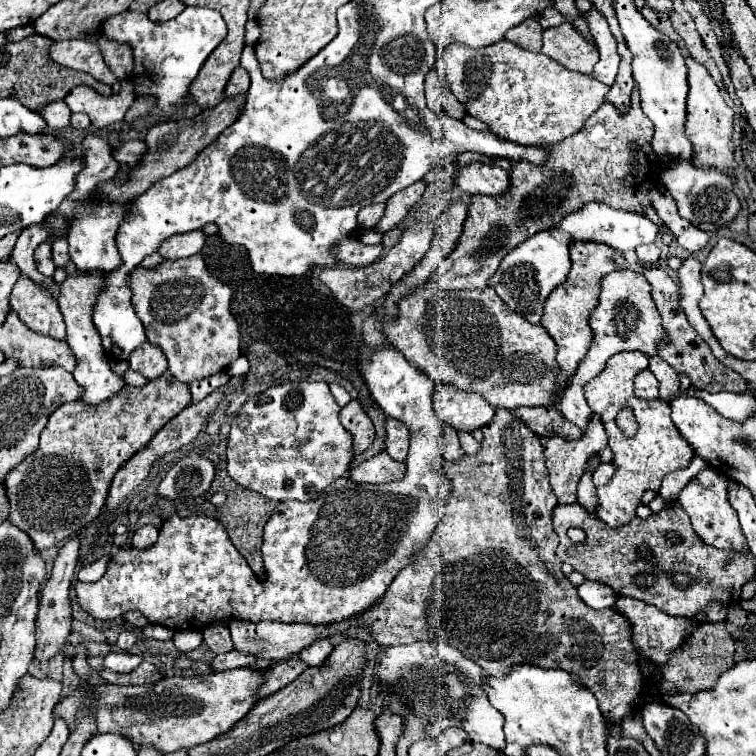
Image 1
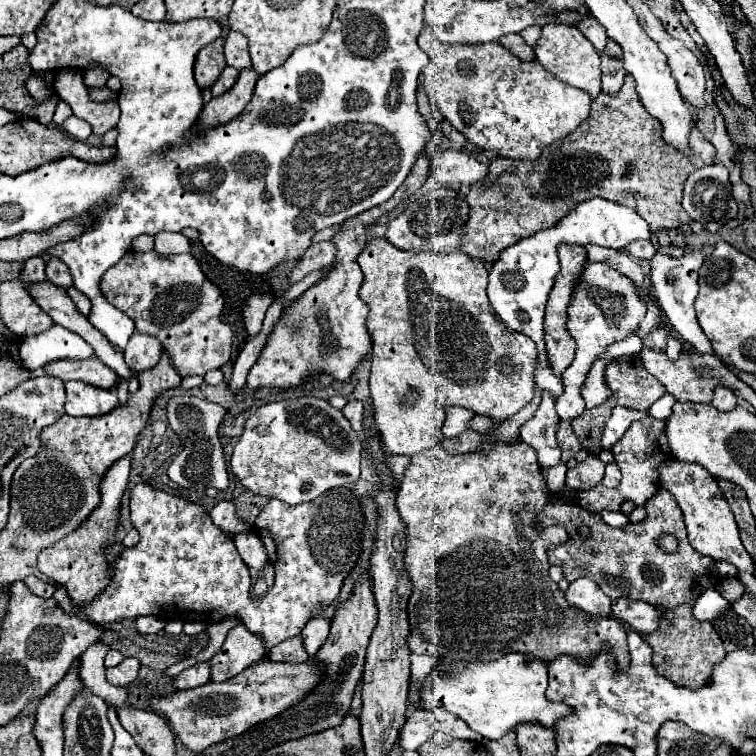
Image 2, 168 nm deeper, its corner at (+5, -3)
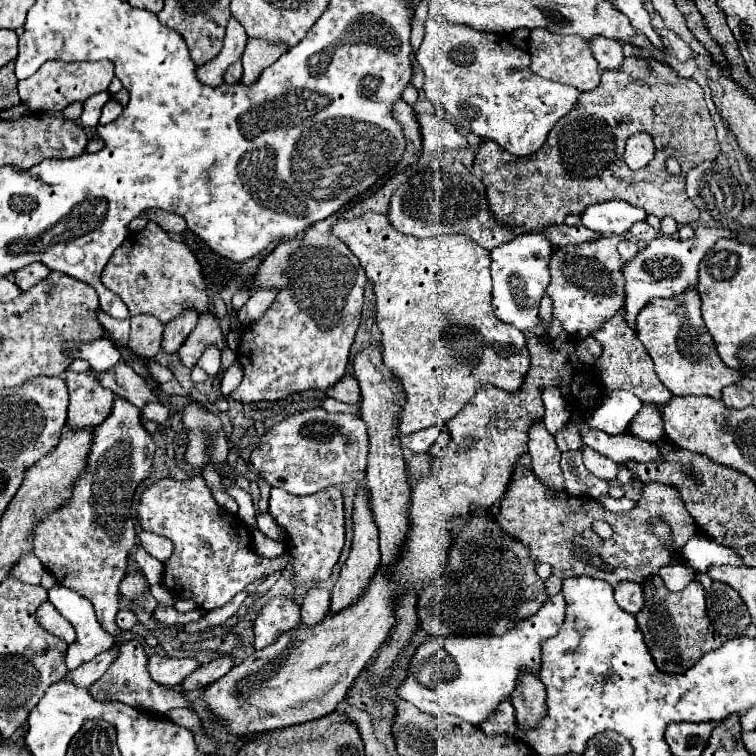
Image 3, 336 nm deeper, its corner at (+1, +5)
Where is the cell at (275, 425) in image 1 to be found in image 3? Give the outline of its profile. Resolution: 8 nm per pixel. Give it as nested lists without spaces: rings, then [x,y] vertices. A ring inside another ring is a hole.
[[[321,407],[291,415],[269,429],[259,447],[251,453],[251,463],[261,471],[271,487],[297,495],[311,495],[331,485],[341,485],[365,473],[367,465],[367,427],[359,415],[327,413]]]

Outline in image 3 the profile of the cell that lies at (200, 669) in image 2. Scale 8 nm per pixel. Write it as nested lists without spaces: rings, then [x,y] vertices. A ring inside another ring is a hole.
[[[159,653],[149,655],[149,663],[147,663],[147,671],[151,679],[165,687],[177,687],[197,667],[199,663],[195,659],[171,659]]]

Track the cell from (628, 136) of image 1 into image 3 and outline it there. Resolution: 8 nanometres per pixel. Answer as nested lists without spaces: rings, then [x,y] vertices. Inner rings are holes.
[[[625,57],[623,65],[615,71],[605,71],[597,89],[581,93],[573,109],[561,117],[549,131],[547,141],[539,151],[527,157],[515,157],[499,147],[491,139],[483,139],[473,163],[473,175],[481,179],[487,187],[489,207],[495,219],[503,225],[513,225],[517,233],[525,233],[545,225],[557,225],[567,215],[581,215],[587,205],[601,201],[627,201],[633,207],[641,207],[651,215],[673,217],[679,225],[689,225],[699,219],[699,209],[685,193],[685,175],[703,161],[715,161],[719,157],[719,141],[715,137],[715,123],[703,99],[703,89],[689,79],[681,79],[667,63],[657,59],[637,59]],[[647,131],[655,139],[655,159],[639,169],[631,171],[623,161],[623,149],[627,139],[637,133]],[[675,157],[681,163],[681,175],[669,175],[665,171],[665,159]]]

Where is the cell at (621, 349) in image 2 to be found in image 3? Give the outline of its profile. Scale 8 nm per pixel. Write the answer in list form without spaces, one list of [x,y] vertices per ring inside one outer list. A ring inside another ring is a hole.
[[[697,227],[693,239],[681,241],[673,239],[667,235],[659,235],[651,243],[647,243],[643,249],[637,251],[637,255],[621,265],[621,273],[625,277],[625,311],[627,311],[627,321],[631,327],[635,327],[635,317],[637,313],[645,307],[645,303],[653,297],[669,297],[675,293],[683,293],[689,287],[697,285],[697,271],[699,271],[699,261],[705,257],[705,253],[711,249],[711,245],[717,243],[721,237],[737,237],[737,231],[731,229],[715,229],[715,227]]]

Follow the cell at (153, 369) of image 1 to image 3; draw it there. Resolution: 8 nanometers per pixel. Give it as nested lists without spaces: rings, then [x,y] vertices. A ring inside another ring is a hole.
[[[153,315],[131,317],[131,349],[135,355],[155,357],[161,347],[163,323]]]

